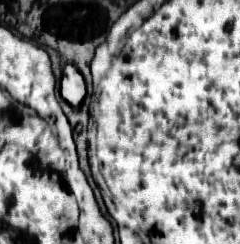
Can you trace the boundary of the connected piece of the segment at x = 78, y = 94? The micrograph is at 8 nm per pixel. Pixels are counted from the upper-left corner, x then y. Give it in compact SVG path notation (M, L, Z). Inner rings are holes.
M64 66L60 94L72 108L82 106L82 102L86 98L86 84L84 84L82 74L78 74L78 70L74 70L74 66Z

